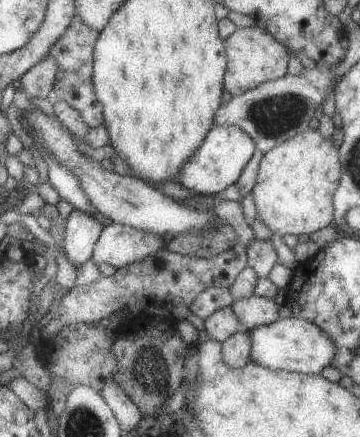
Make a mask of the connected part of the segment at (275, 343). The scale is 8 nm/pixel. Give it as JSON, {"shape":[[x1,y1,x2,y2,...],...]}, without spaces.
{"shape":[[295,317,277,319,270,325,261,325,245,331,251,339,250,361,271,371,284,370,302,375,320,374,335,355,335,345,329,335,313,323]]}

